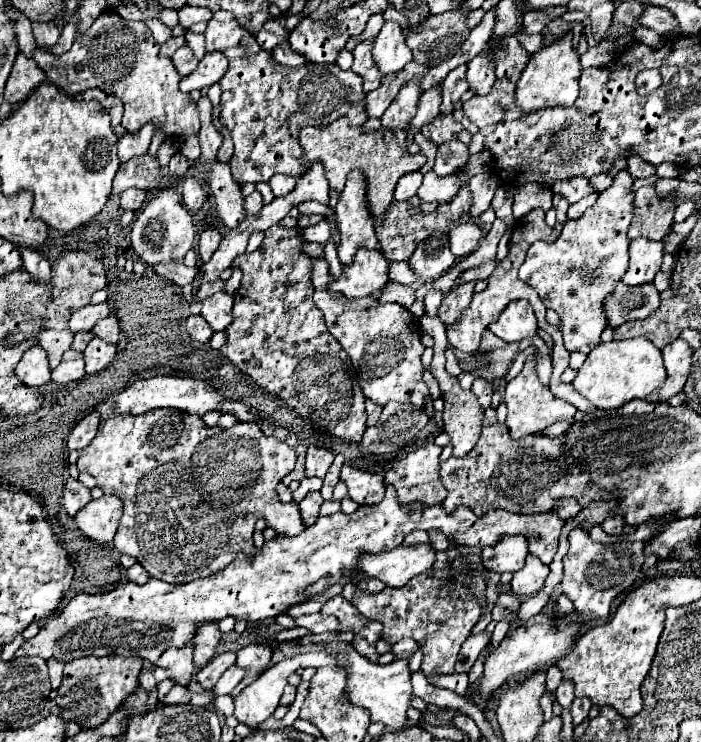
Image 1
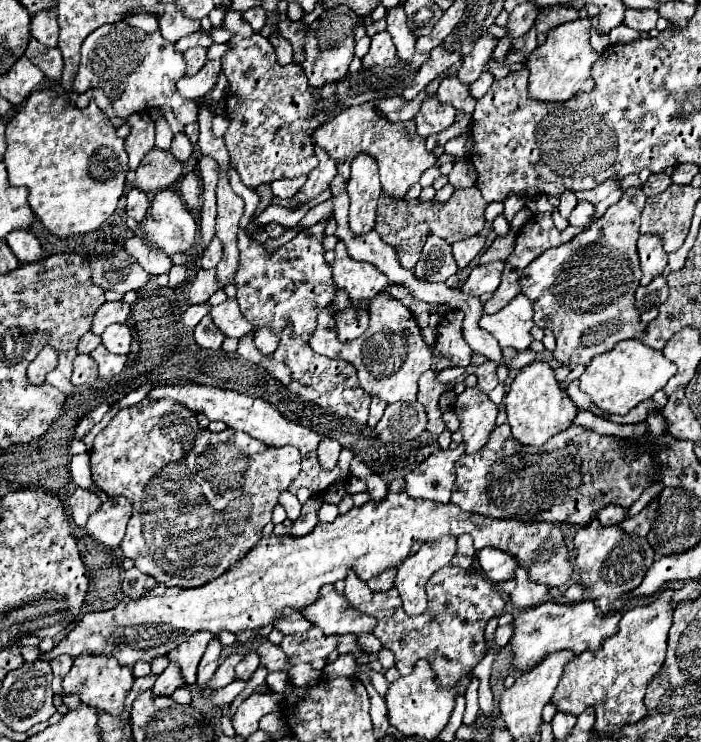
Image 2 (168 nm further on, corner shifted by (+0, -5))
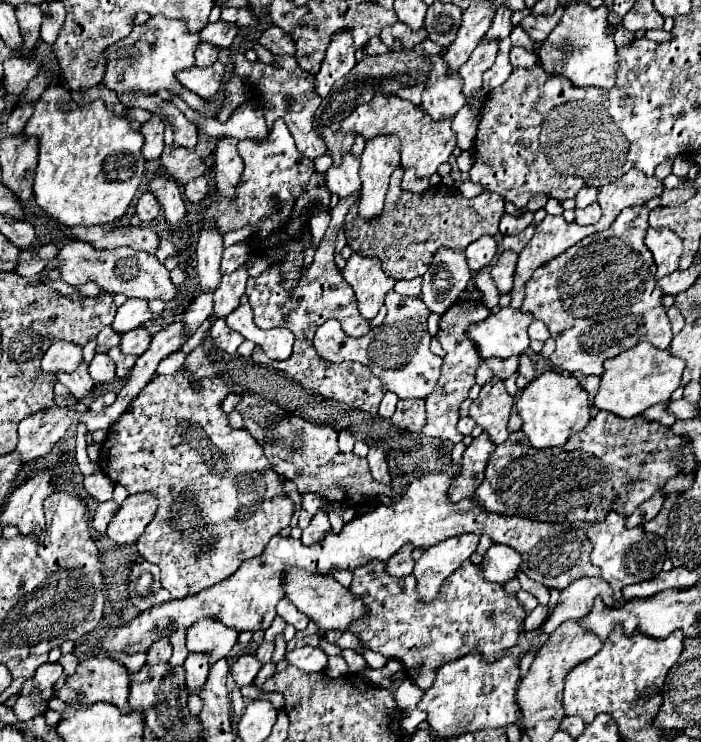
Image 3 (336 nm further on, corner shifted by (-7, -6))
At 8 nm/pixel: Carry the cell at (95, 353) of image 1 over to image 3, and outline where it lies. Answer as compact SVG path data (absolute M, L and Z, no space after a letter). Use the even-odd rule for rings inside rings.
M113 348L113 350L109 350L107 354L109 354L111 360L117 364L117 376L119 376L119 378L127 376L127 372L129 372L129 370L135 366L135 362L137 362L137 356L127 356L127 354L123 354L119 348Z

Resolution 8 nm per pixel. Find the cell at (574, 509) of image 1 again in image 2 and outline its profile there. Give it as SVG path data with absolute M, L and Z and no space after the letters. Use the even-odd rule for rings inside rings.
M608 505L604 509L600 509L600 513L596 513L596 519L602 523L602 525L618 525L622 519L626 517L626 509L622 507L616 507L616 505Z

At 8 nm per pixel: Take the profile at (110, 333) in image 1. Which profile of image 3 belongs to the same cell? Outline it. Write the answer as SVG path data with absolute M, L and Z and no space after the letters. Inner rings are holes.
M135 328L131 332L125 332L123 334L123 340L121 340L121 352L123 354L135 354L135 356L141 356L151 344L151 334L147 328Z

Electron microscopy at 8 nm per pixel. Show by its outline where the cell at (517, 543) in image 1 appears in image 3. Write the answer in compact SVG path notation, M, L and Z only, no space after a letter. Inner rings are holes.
M493 544L483 556L483 564L481 564L483 578L487 582L505 584L507 580L515 578L519 564L521 564L521 558L517 550L511 550L509 546L503 546L503 544Z

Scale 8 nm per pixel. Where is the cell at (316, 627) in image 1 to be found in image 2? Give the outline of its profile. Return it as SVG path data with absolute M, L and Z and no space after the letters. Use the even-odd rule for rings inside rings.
M288 609L288 611L274 623L274 627L276 627L278 631L282 631L284 635L300 635L300 633L310 631L314 625L312 625L300 611Z

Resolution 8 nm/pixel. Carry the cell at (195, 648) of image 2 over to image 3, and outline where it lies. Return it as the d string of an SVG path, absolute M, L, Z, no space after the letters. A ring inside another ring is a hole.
M201 618L187 630L187 650L189 652L209 652L211 664L215 660L227 658L231 648L237 644L237 630L223 626L217 618Z

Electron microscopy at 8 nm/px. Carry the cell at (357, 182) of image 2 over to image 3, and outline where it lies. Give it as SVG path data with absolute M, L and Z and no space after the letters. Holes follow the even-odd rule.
M375 136L367 140L365 152L361 154L361 198L359 216L375 218L383 210L385 192L389 186L391 172L399 168L399 138Z

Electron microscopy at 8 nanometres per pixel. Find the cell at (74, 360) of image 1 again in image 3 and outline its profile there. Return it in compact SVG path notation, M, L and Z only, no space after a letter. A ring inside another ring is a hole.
M95 354L93 362L89 364L89 374L95 382L111 382L115 378L115 362L107 354Z

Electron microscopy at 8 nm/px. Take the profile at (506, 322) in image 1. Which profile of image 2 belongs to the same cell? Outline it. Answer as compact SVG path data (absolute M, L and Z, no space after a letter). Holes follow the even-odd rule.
M520 295L498 313L482 315L480 327L492 333L502 349L514 347L516 351L524 351L534 341L534 337L530 335L530 329L534 327L532 315L532 303L528 301L528 297Z

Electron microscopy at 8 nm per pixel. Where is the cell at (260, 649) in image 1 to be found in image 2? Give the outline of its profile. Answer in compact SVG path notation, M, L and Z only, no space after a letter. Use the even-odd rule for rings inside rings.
M266 641L258 647L256 653L260 657L260 665L264 665L268 671L288 671L286 655L278 645L272 645L270 641Z

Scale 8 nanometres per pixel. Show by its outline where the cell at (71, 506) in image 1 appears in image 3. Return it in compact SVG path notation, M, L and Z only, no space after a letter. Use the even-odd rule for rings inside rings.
M113 500L99 504L99 506L97 506L97 512L95 512L95 516L93 516L93 528L95 528L97 532L105 534L107 526L109 526L109 522L111 522L111 518L115 516L117 510L119 510L119 504L113 502Z

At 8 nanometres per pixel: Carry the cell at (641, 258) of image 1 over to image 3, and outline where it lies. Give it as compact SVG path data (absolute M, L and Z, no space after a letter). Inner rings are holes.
M649 228L645 236L645 246L651 250L655 264L657 264L657 274L655 278L661 280L663 276L671 274L679 266L679 256L683 254L683 242L673 230L667 228Z

